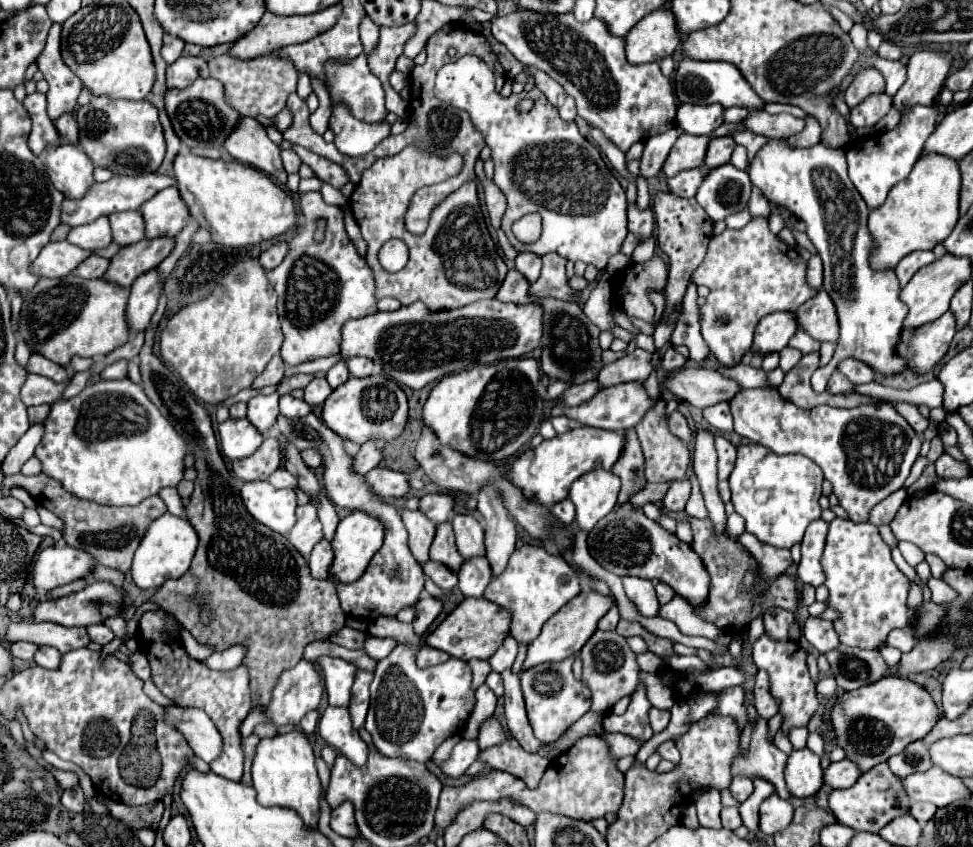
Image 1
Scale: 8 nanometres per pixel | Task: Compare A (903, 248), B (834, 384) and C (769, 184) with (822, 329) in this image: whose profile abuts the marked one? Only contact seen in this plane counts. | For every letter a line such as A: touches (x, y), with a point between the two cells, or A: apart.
A: apart
B: apart
C: touches (836, 312)

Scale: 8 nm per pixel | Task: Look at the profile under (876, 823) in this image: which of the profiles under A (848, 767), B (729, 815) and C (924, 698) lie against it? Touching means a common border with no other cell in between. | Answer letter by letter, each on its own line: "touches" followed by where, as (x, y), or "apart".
A: touches (850, 785)
B: apart
C: touches (874, 765)

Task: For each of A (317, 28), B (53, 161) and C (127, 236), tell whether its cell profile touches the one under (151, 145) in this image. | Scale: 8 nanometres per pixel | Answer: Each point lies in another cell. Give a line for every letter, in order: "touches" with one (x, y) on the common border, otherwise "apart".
A: apart
B: touches (87, 155)
C: apart

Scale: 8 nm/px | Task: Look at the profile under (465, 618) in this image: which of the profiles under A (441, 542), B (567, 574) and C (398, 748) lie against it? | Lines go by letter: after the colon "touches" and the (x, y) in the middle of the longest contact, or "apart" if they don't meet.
A: apart
B: touches (504, 608)
C: touches (458, 658)

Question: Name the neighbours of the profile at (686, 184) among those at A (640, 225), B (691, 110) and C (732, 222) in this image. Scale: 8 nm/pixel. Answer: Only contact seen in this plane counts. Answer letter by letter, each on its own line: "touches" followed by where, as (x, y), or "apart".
A: apart
B: apart
C: apart

